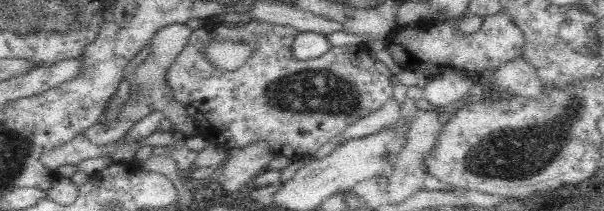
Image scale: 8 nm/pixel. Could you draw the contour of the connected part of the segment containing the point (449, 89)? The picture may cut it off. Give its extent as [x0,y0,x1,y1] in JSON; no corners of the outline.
[423,68,476,108]

